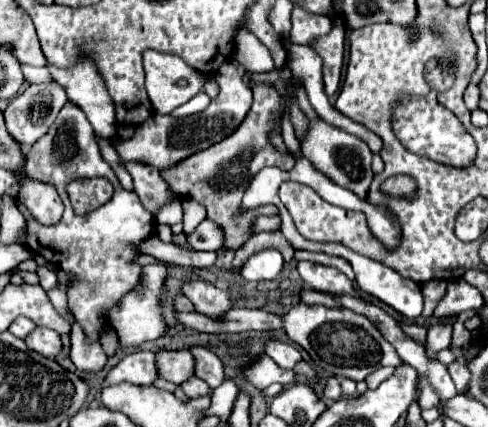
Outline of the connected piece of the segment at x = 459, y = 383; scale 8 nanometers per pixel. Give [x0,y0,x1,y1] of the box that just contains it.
[448,348,470,394]

